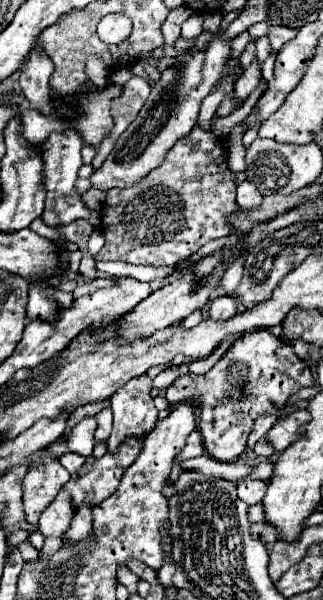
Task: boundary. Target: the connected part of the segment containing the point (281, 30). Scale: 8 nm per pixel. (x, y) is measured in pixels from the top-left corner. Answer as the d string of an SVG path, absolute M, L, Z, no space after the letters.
M272 26L270 32L268 32L268 38L270 38L270 44L272 44L272 50L278 52L288 40L292 40L294 36L298 34L296 28L284 28L284 26Z

